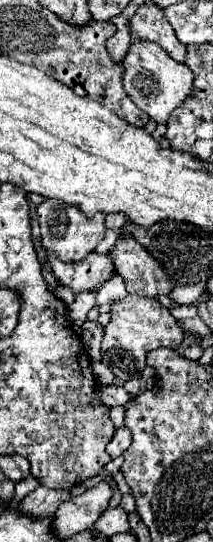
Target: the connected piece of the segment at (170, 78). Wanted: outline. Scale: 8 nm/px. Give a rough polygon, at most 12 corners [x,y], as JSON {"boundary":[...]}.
{"boundary":[[154,42],[124,58],[124,90],[158,124],[192,94],[194,74]]}

